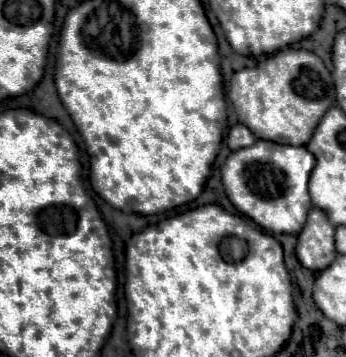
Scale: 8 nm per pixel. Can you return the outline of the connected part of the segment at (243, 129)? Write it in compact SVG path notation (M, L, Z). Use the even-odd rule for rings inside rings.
M235 124L231 130L229 130L229 136L227 136L227 146L231 150L239 150L239 148L245 148L245 146L251 146L255 144L255 136L251 134L251 130L243 124Z

